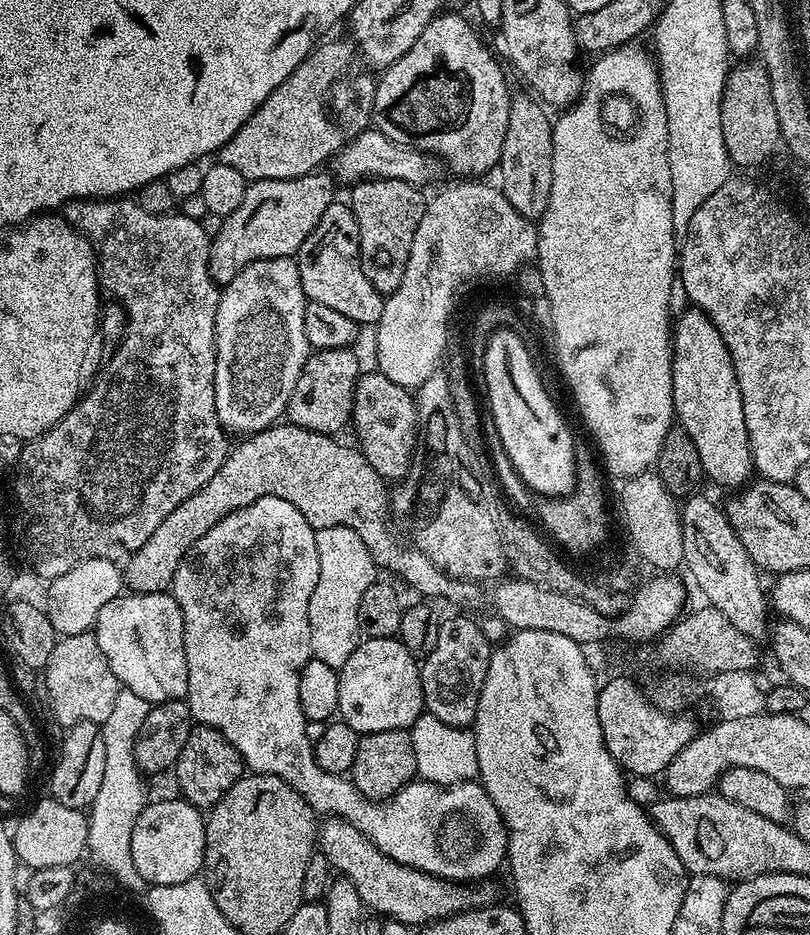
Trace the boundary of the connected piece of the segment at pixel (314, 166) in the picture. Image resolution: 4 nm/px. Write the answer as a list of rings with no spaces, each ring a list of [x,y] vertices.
[[[325,39],[319,46],[313,48],[311,54],[298,65],[294,74],[274,90],[254,110],[254,114],[226,142],[218,153],[219,163],[234,166],[238,174],[242,174],[250,182],[253,180],[293,180],[299,176],[307,176],[331,161],[336,153],[341,152],[358,134],[369,131],[372,124],[372,107],[376,93],[376,80],[368,77],[367,71],[356,72],[352,65],[353,45],[347,39]]]

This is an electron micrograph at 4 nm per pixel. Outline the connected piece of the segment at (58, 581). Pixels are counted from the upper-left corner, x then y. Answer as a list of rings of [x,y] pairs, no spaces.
[[[97,556],[93,560],[81,560],[78,566],[66,570],[66,574],[54,578],[47,585],[46,611],[56,633],[60,636],[73,636],[89,631],[96,623],[98,610],[102,610],[102,606],[106,606],[106,602],[121,595],[125,584],[126,580],[122,575],[121,565],[117,561]]]

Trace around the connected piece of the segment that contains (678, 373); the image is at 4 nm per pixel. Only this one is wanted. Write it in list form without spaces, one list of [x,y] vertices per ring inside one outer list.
[[[688,306],[688,309],[677,320],[675,317],[670,339],[672,341],[672,407],[675,419],[678,421],[679,427],[684,428],[686,434],[690,434],[690,438],[694,441],[694,447],[698,449],[698,458],[702,458],[702,470],[705,477],[709,481],[712,479],[714,483],[721,484],[724,488],[732,488],[728,490],[739,489],[753,479],[754,469],[750,442],[746,434],[746,414],[742,414],[742,390],[738,390],[738,378],[734,370],[734,362],[730,358],[730,350],[726,350],[726,342],[722,342],[722,334],[718,334],[718,326],[714,326],[714,322],[710,322],[708,315],[695,306]]]

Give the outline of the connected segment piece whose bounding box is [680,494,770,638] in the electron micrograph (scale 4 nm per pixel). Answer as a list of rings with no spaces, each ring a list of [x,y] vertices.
[[[693,494],[683,501],[680,509],[682,522],[682,546],[684,547],[683,567],[688,568],[694,583],[700,587],[707,603],[726,614],[730,623],[742,630],[742,634],[753,638],[767,633],[770,628],[770,600],[766,588],[760,585],[761,569],[746,554],[746,546],[738,542],[734,526],[730,526],[723,507],[715,504],[708,496]]]

